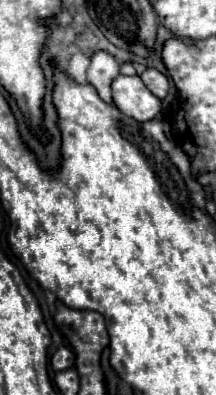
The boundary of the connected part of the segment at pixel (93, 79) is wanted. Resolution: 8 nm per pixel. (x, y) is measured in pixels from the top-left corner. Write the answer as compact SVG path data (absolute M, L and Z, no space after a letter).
M102 50L92 56L92 62L88 66L88 84L92 84L96 88L98 96L106 104L112 104L110 84L118 74L120 74L120 64L116 62L114 56L110 56L108 52L102 52Z

